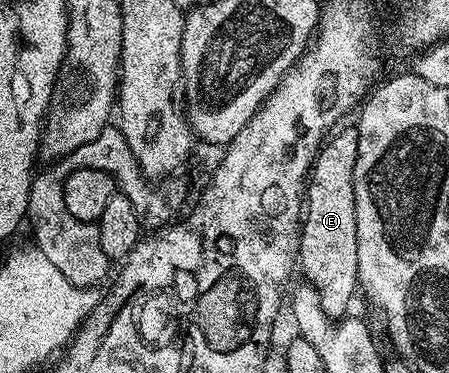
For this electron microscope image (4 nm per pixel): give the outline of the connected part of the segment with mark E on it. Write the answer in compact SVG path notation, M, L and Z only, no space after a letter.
M356 127L334 131L317 151L307 177L299 272L319 294L319 306L328 316L346 315L353 295L358 295L359 246L355 226L355 158L359 158L359 138Z

